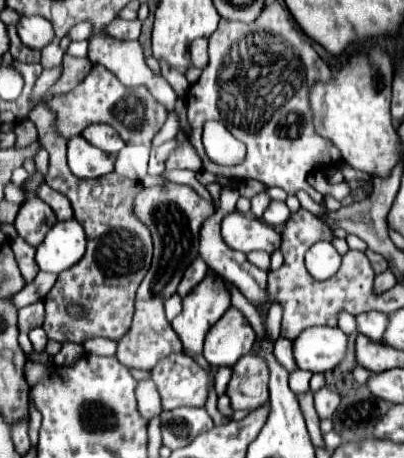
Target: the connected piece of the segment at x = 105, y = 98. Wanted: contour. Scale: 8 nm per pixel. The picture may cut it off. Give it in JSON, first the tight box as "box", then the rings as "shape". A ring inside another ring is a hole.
{"box":[49,65,169,145],"shape":[[[93,65],[75,89],[51,99],[49,105],[55,107],[57,127],[61,127],[61,133],[67,135],[67,139],[81,135],[81,131],[93,123],[105,123],[111,125],[125,143],[137,145],[151,145],[151,139],[163,127],[169,113],[147,87],[125,87],[107,67],[101,65]]]}

